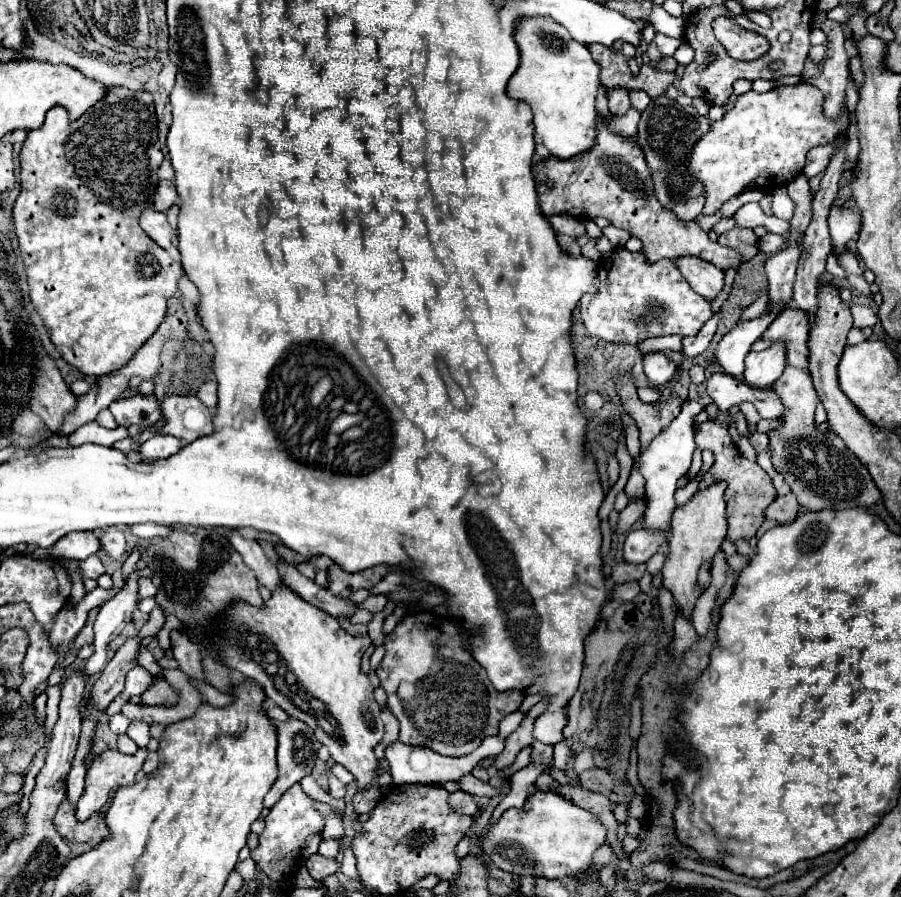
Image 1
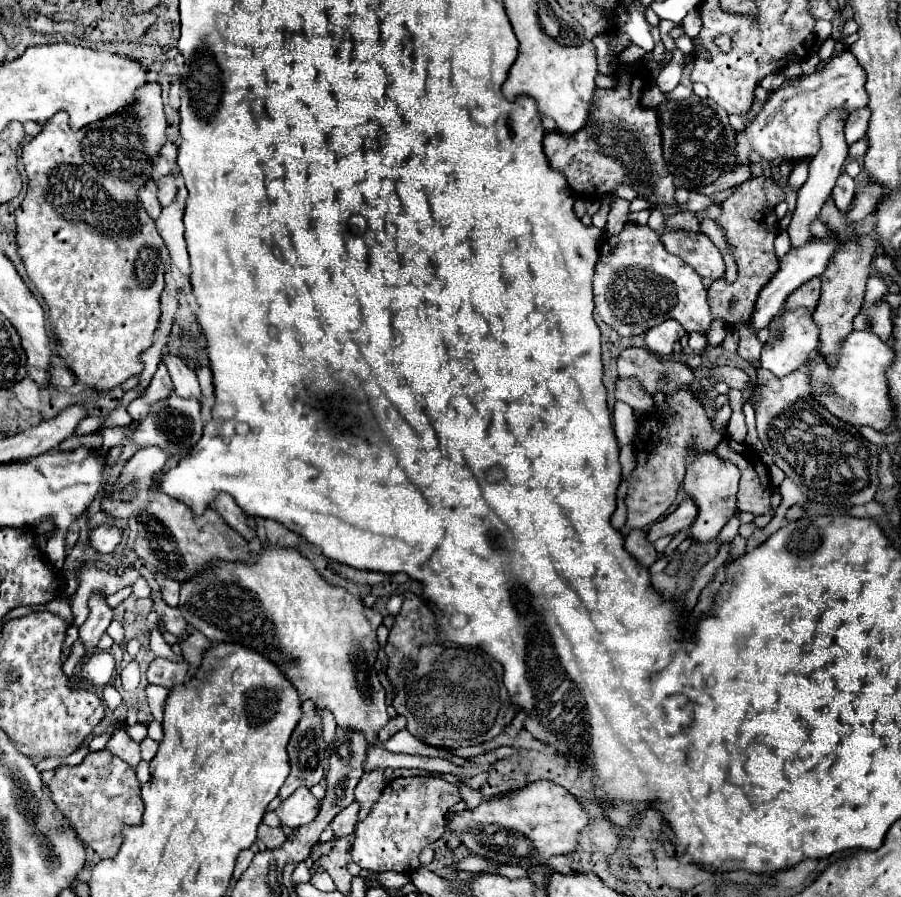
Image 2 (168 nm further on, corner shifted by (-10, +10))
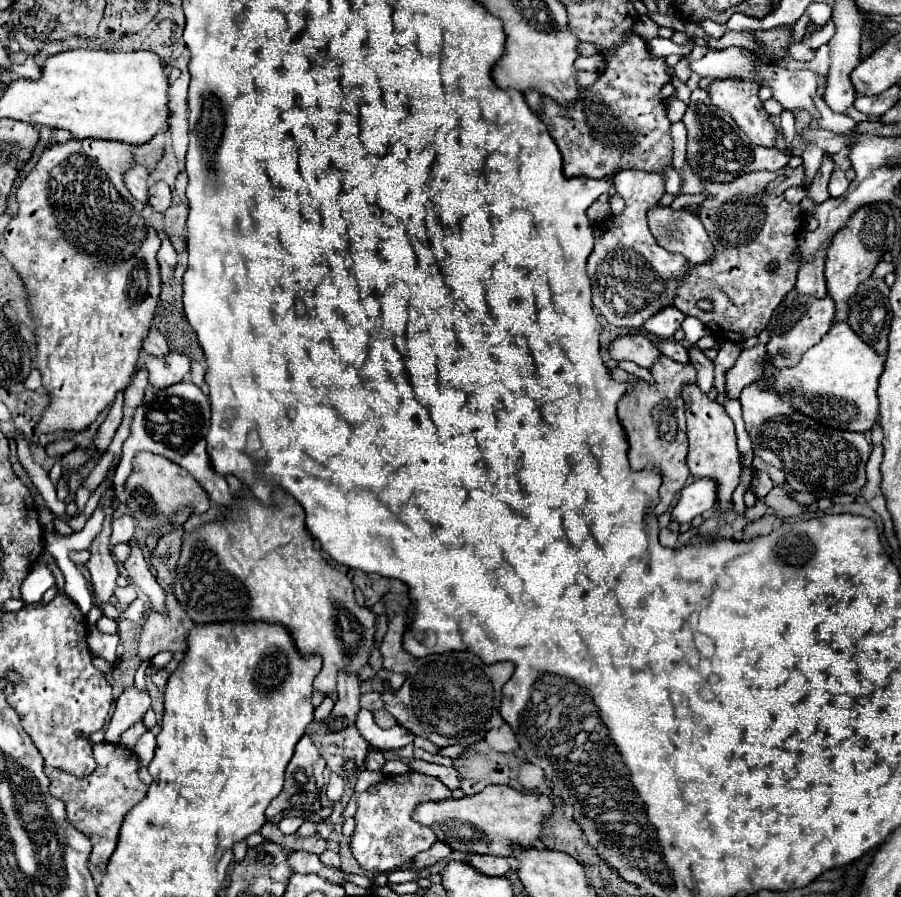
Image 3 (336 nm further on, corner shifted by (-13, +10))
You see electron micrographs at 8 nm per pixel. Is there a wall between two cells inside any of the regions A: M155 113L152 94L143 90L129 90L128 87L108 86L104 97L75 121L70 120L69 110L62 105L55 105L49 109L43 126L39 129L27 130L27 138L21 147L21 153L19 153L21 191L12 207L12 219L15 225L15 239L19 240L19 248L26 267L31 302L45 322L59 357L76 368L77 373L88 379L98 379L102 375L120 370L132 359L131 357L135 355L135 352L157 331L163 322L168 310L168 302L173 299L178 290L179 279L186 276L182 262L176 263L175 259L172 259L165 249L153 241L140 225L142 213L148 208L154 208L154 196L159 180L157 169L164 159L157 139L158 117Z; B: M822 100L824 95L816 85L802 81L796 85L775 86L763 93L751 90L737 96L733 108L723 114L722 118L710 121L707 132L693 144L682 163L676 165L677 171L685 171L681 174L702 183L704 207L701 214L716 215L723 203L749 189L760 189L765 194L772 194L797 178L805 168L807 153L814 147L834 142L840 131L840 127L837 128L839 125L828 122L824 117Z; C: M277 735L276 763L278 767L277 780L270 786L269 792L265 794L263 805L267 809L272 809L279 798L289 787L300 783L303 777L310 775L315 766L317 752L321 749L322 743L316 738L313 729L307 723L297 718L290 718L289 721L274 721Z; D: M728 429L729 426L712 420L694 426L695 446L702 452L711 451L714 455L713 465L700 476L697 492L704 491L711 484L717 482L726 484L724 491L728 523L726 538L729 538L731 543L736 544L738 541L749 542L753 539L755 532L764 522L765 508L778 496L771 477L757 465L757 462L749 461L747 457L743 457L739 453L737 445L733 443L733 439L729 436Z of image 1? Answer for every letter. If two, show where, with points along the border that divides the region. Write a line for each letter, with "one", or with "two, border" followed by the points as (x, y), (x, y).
A: one
B: one
C: one
D: one

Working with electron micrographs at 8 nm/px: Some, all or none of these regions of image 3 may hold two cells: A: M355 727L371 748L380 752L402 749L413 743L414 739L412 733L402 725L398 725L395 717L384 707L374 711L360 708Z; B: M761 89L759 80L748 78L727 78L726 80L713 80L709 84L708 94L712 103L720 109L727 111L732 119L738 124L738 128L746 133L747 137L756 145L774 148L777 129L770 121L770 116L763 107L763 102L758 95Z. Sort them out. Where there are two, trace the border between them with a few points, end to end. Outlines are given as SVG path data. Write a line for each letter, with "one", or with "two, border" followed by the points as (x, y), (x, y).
A: two, border (373, 711), (373, 719), (382, 728), (388, 728), (396, 724)
B: one

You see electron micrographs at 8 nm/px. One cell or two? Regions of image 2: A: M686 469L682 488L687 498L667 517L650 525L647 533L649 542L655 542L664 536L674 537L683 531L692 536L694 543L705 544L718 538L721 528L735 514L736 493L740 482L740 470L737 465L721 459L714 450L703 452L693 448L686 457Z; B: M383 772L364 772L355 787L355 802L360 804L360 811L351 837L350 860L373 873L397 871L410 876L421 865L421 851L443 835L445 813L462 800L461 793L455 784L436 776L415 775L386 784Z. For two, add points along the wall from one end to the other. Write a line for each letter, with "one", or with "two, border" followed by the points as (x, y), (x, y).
A: two, border (687, 497), (694, 502), (698, 509), (688, 531)
B: two, border (386, 784), (382, 788), (378, 799), (370, 807), (370, 811), (358, 821)

